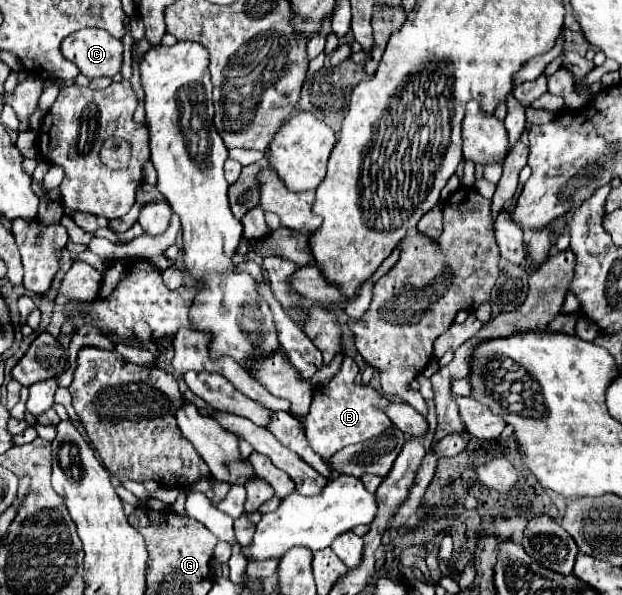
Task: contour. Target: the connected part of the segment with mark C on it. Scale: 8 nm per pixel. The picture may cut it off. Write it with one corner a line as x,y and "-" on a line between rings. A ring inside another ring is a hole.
84,28
62,40
62,54
86,78
114,76
122,64
122,42
98,28

